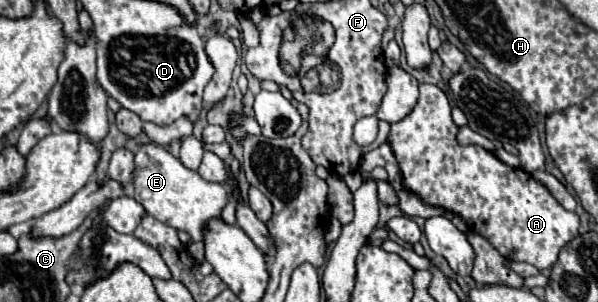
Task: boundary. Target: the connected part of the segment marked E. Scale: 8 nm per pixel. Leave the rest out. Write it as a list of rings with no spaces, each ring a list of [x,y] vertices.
[[[156,144],[140,146],[136,152],[136,170],[132,176],[134,200],[144,206],[144,210],[156,220],[184,230],[192,240],[202,240],[206,234],[206,222],[218,218],[228,204],[228,190],[224,184],[206,182],[198,172],[186,168],[178,158]]]

